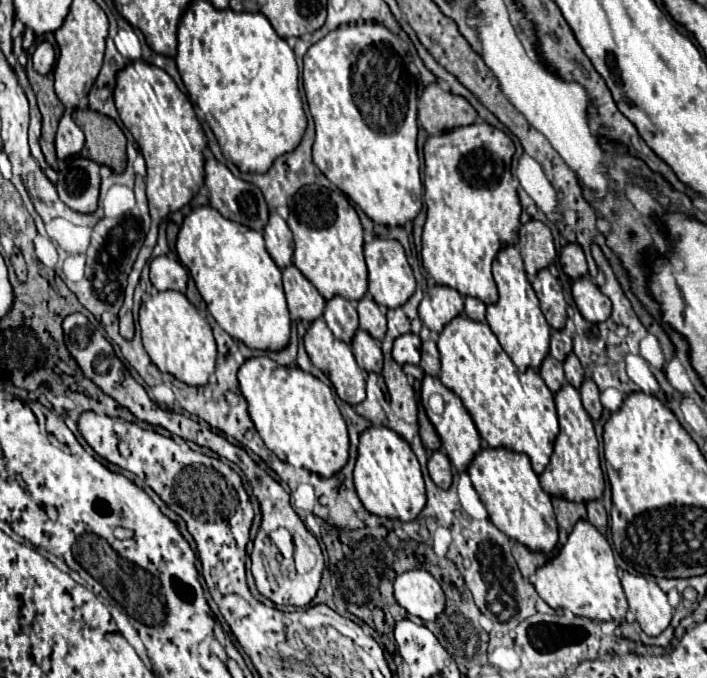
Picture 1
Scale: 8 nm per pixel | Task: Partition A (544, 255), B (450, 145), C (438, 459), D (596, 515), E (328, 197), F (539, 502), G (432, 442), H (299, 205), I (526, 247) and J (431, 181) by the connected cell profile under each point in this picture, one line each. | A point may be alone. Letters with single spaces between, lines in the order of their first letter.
A I
B J
C
D
E H
F
G

